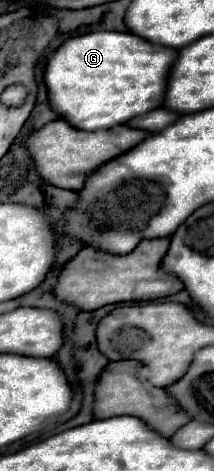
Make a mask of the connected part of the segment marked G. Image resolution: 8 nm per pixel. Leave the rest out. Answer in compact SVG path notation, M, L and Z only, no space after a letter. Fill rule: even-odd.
M95 31L89 35L73 37L65 41L47 61L45 67L45 83L49 91L49 103L53 111L57 111L65 121L77 125L77 129L97 131L111 129L117 125L129 123L129 119L149 113L153 109L163 107L165 101L165 71L169 71L169 63L177 59L177 49L169 49L163 45L155 45L145 41L133 33L121 31Z

